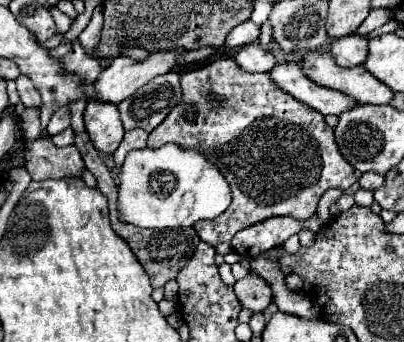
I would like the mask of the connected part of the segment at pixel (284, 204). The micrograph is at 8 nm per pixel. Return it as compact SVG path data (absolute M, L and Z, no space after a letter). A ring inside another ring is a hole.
M219 58L203 68L183 74L181 88L181 102L149 134L147 146L161 148L163 144L175 142L183 148L197 148L227 178L233 192L231 206L215 220L201 220L193 226L203 242L211 246L231 242L239 230L273 216L293 216L297 220L307 220L311 214L315 214L317 204L327 190L347 190L357 180L355 170L341 156L335 144L333 128L325 124L323 114L315 112L313 108L307 108L305 104L299 104L299 100L287 96L287 92L271 84L269 72L251 74L239 68L239 64L233 58Z

